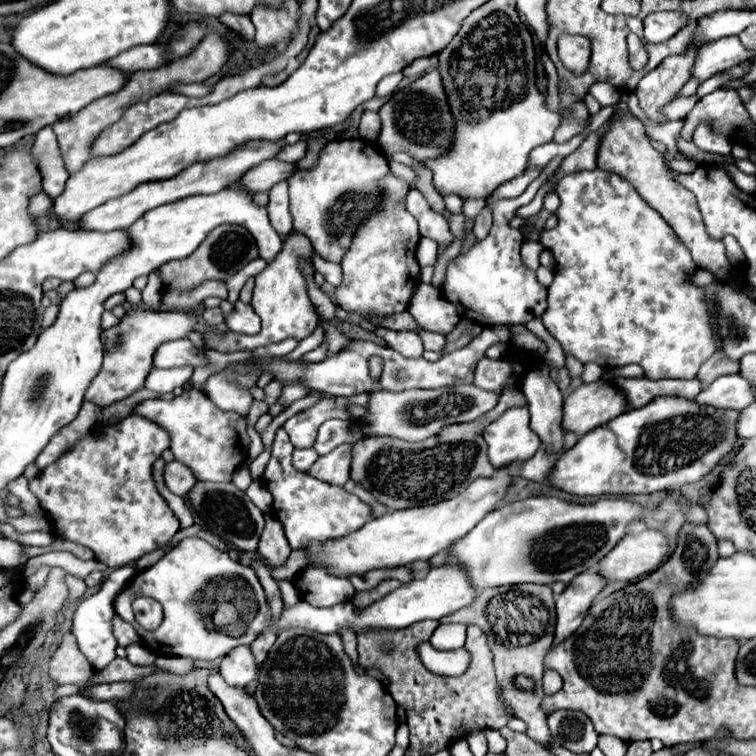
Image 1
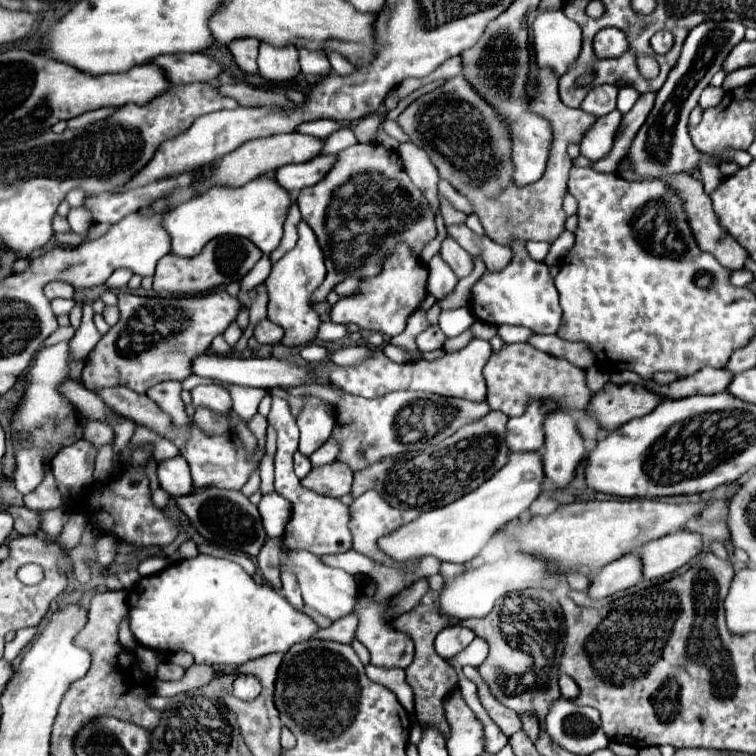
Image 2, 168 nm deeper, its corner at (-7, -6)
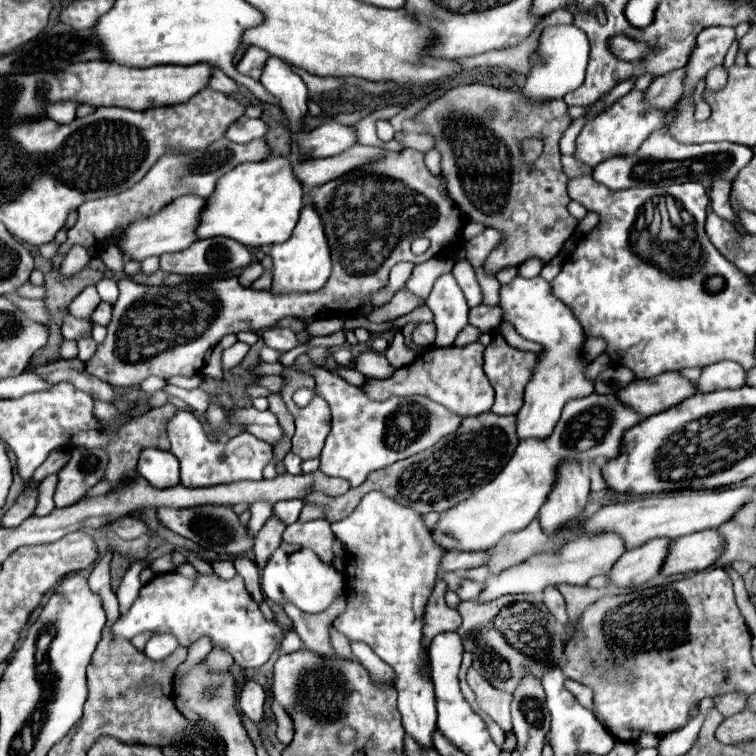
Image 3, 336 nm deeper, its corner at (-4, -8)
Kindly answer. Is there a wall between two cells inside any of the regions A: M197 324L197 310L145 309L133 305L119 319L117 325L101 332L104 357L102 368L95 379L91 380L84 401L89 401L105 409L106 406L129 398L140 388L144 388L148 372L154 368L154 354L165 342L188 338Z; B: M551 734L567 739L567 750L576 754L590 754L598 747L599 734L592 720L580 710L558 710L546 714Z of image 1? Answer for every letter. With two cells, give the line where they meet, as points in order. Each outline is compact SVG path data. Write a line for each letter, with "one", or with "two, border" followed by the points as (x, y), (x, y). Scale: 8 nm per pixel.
A: one
B: one

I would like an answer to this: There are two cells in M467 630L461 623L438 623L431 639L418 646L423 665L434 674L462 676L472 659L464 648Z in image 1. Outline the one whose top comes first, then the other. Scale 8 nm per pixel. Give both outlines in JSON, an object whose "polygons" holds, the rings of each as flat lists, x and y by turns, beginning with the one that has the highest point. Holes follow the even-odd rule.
{"polygons":[[[438,623,428,641,436,650,457,650,464,647,468,625,461,623]],[[431,643,418,646,418,653,423,665,434,674,462,676,470,666,471,654,464,647,457,650,436,650]]]}

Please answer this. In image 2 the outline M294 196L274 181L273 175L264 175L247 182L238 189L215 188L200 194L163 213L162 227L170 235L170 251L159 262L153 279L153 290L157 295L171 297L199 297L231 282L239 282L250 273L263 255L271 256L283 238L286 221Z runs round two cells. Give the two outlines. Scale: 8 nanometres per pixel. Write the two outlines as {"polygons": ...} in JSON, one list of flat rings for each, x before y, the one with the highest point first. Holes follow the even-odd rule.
{"polygons":[[[273,175,255,178,238,189,211,189,163,213,161,224,171,240,169,253,175,257,193,258,214,238,231,235,247,238,269,257,281,244,283,224,292,201,294,196,281,189]],[[224,235,216,237,206,244,202,253,193,258,175,257,166,254,157,262,153,279,153,290,157,295,171,297,199,297,219,288,225,288,231,282,239,282,250,273,262,258,263,252,247,238]]]}

